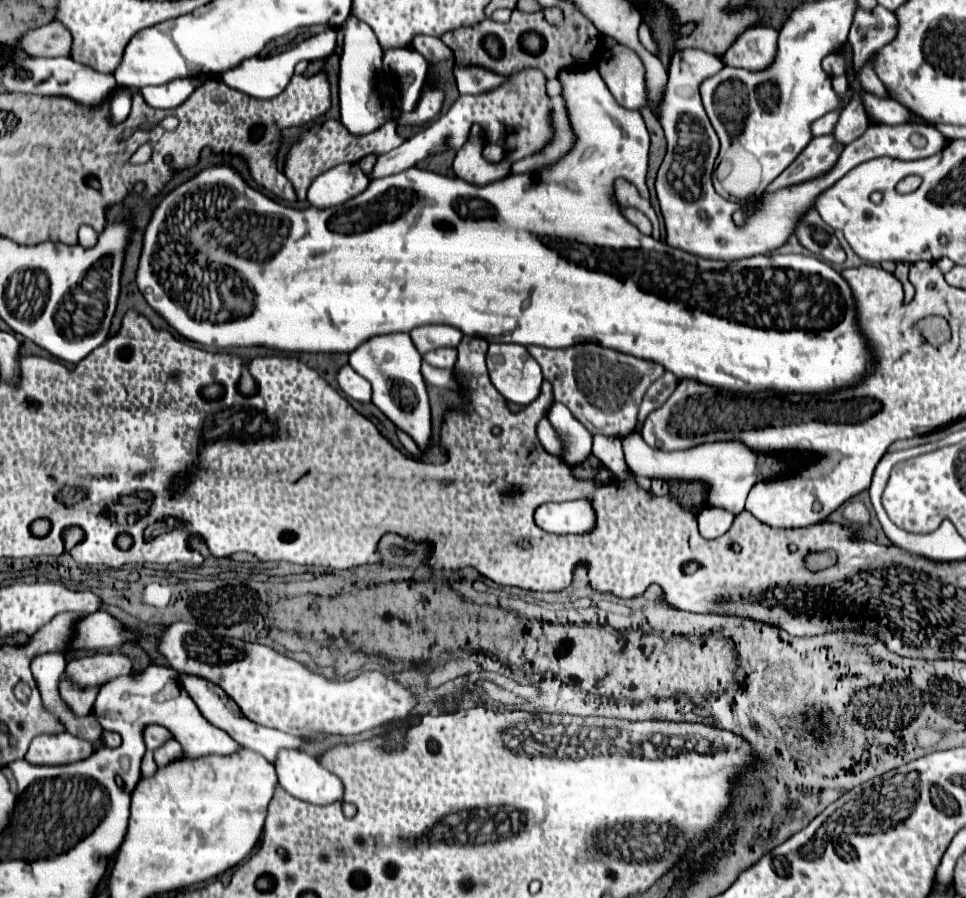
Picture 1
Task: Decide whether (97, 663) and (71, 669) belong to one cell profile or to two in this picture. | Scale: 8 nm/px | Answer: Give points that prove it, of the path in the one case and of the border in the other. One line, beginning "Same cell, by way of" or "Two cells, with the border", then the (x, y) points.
Same cell, by way of (86, 676)

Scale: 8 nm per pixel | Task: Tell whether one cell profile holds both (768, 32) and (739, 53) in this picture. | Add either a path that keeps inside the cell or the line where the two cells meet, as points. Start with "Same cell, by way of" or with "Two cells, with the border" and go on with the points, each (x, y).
Same cell, by way of (741, 42)

